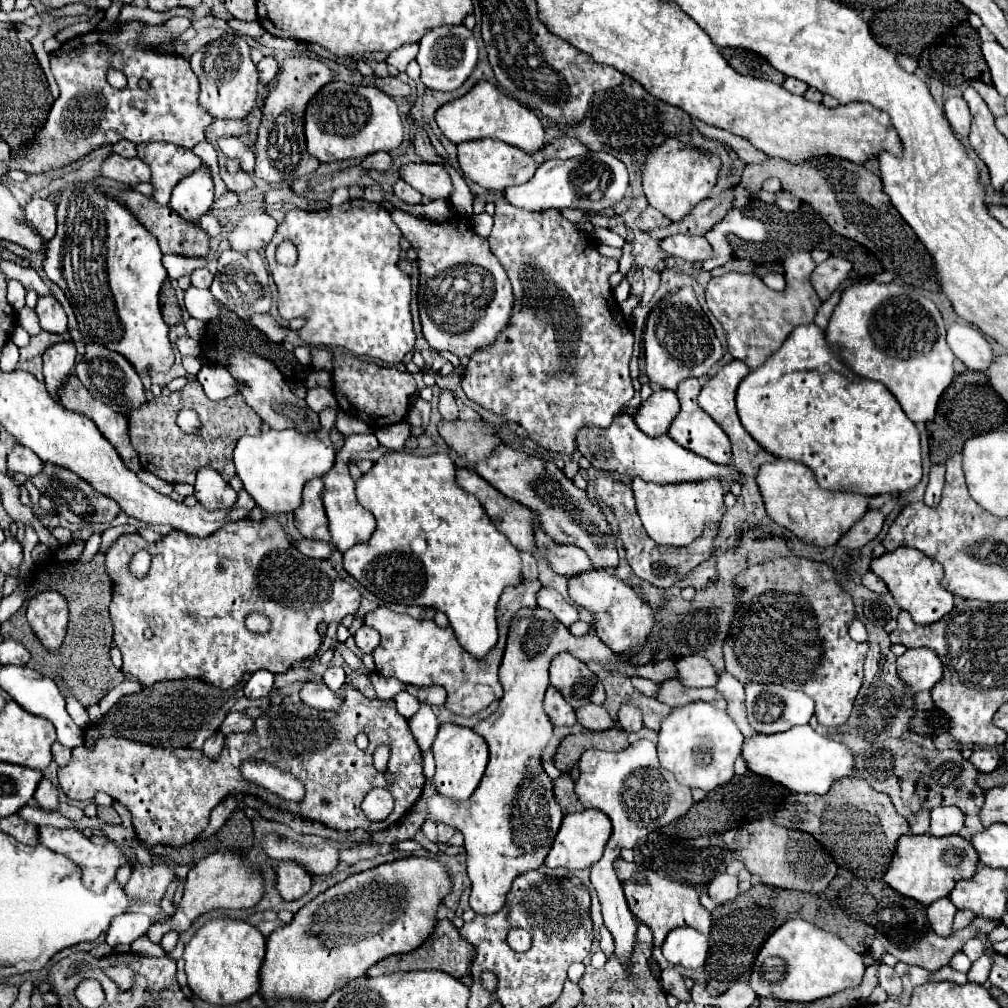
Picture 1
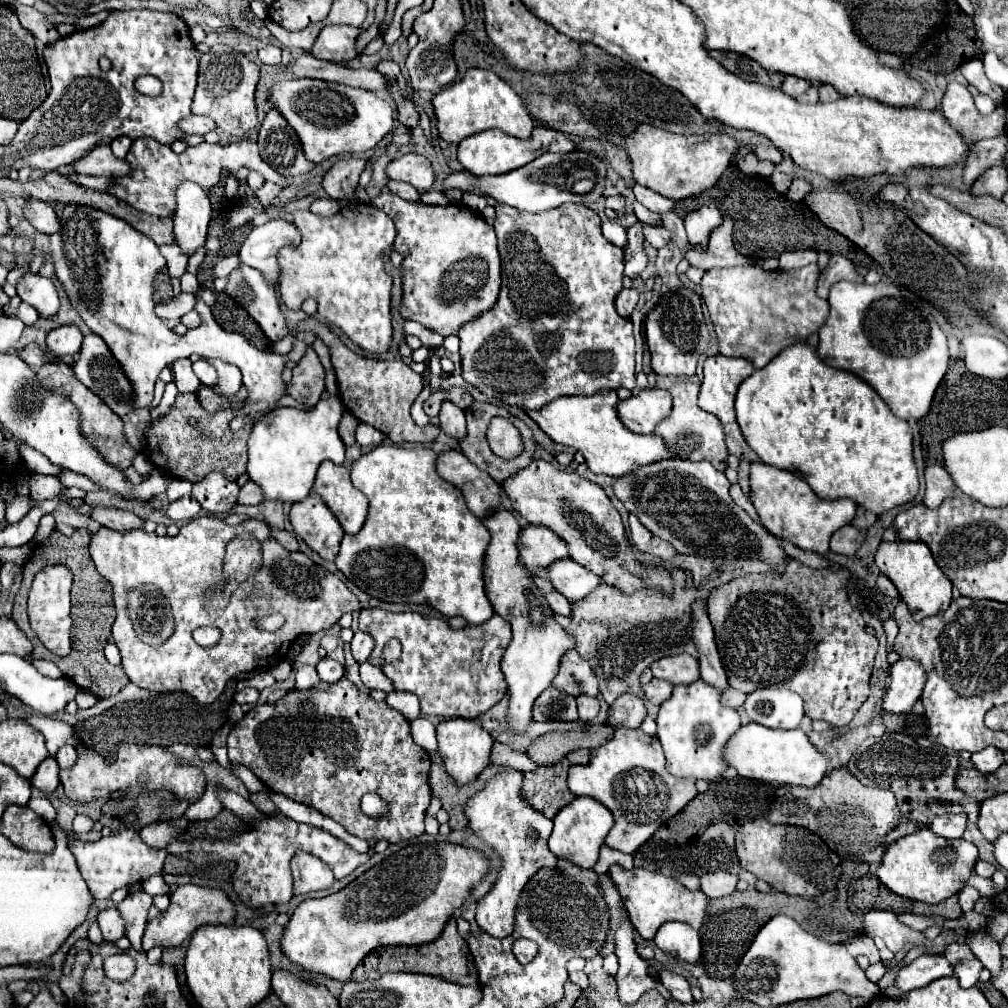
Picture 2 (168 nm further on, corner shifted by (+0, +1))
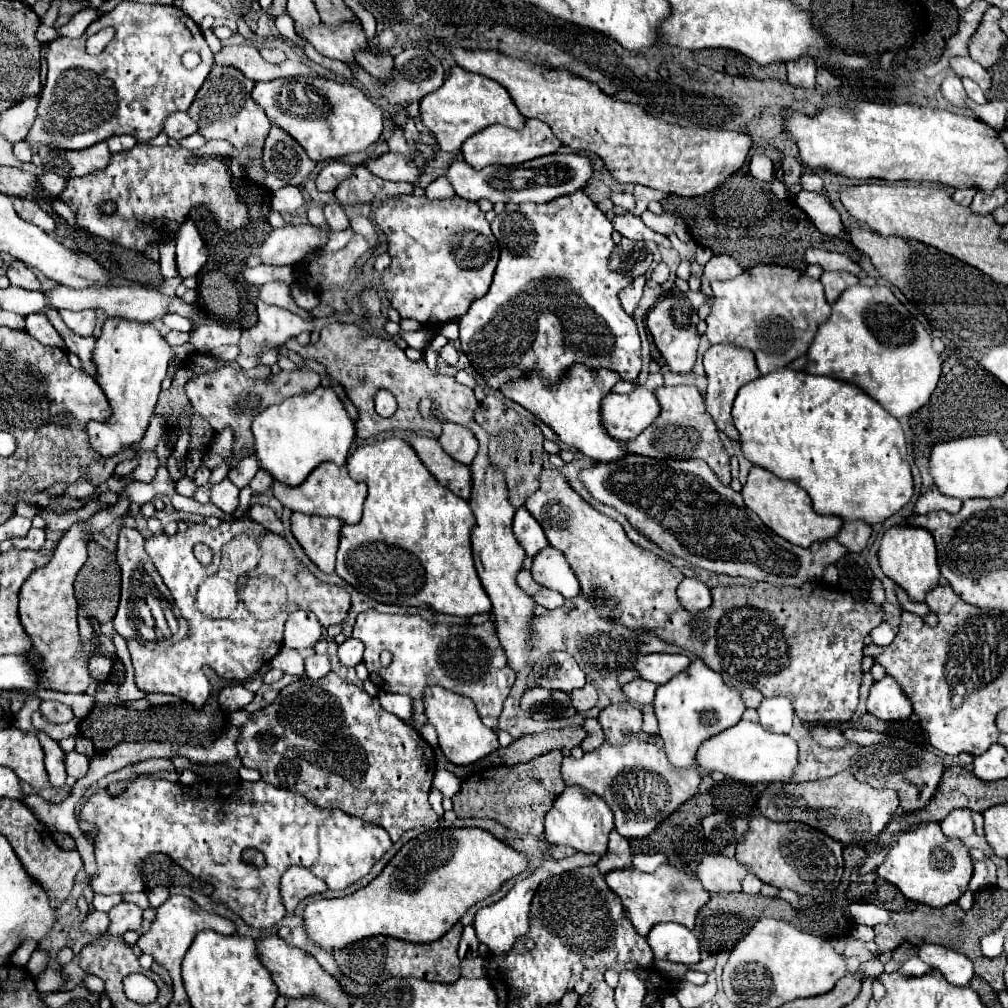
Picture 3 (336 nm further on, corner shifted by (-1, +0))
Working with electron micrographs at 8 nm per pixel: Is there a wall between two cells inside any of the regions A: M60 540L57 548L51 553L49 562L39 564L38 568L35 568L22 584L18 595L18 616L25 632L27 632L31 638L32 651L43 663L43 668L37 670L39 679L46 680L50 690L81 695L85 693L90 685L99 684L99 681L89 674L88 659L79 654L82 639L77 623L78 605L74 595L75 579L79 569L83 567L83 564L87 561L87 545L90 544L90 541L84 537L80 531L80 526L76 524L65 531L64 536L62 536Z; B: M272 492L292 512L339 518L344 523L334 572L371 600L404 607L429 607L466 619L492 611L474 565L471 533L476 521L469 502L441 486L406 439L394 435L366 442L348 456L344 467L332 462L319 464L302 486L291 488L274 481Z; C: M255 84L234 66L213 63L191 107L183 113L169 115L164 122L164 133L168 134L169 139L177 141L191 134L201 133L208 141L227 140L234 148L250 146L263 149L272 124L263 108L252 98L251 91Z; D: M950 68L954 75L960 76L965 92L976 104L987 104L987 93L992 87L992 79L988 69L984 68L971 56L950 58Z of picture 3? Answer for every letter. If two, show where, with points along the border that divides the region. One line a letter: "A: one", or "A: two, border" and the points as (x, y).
A: one
B: two, border (345, 466), (356, 481), (365, 484), (367, 492), (360, 520), (356, 524), (344, 524)
C: two, border (186, 111), (198, 124), (198, 132)
D: two, border (961, 78), (964, 76), (972, 79), (987, 92)

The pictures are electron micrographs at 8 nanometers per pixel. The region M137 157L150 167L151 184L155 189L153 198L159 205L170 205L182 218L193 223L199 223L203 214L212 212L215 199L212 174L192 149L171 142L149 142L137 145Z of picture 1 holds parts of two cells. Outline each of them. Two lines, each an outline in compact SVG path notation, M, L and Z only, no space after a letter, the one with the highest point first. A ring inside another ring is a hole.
M157 141L137 145L137 157L146 162L152 173L153 198L159 205L169 205L178 181L203 165L192 149Z
M200 165L197 170L178 181L172 190L170 207L189 222L199 223L203 214L212 212L215 199L212 181L210 170Z

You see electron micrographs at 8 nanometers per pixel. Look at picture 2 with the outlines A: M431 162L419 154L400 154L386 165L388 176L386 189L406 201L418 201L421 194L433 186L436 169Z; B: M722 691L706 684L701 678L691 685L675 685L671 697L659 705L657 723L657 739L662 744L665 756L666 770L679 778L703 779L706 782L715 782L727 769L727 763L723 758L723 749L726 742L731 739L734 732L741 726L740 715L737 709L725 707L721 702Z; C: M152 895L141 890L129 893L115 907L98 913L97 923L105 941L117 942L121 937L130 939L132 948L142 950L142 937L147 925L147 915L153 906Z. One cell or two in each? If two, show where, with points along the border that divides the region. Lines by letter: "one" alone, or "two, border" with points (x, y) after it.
A: two, border (389, 180), (407, 182), (420, 194)
B: one
C: two, border (115, 907), (124, 923), (125, 935)

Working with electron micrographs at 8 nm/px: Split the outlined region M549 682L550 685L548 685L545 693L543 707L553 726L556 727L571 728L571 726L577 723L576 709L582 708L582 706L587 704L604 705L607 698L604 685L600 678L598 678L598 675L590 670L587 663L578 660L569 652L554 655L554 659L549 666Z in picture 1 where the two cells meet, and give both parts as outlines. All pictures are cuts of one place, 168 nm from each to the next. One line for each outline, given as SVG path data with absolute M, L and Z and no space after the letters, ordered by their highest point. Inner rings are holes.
M569 652L554 655L549 666L549 682L573 710L587 704L604 705L607 698L598 675Z
M548 685L543 702L544 711L552 721L553 726L569 727L577 723L573 710L562 694L554 686Z

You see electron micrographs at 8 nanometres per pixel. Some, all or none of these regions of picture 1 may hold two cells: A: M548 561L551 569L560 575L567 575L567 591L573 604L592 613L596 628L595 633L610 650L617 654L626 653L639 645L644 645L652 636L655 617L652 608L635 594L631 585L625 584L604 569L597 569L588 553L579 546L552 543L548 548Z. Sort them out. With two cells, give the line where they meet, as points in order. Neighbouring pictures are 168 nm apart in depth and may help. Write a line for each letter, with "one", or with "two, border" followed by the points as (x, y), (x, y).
A: two, border (596, 568), (572, 575), (569, 578)

